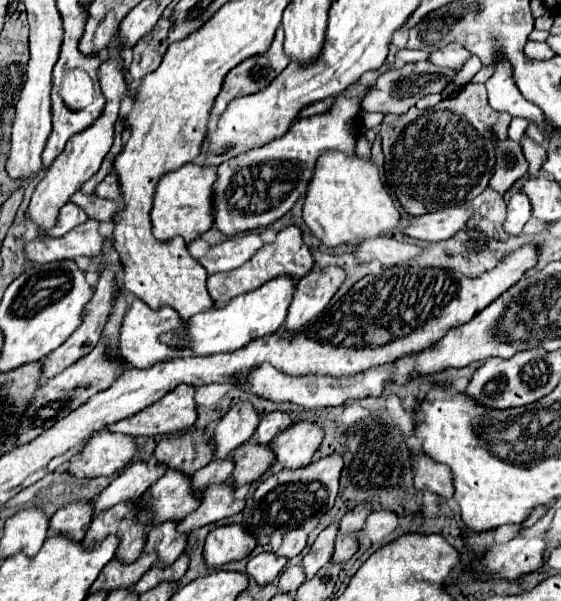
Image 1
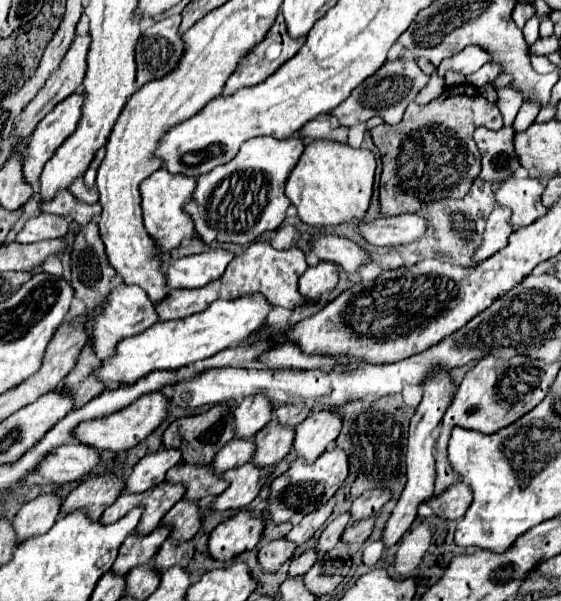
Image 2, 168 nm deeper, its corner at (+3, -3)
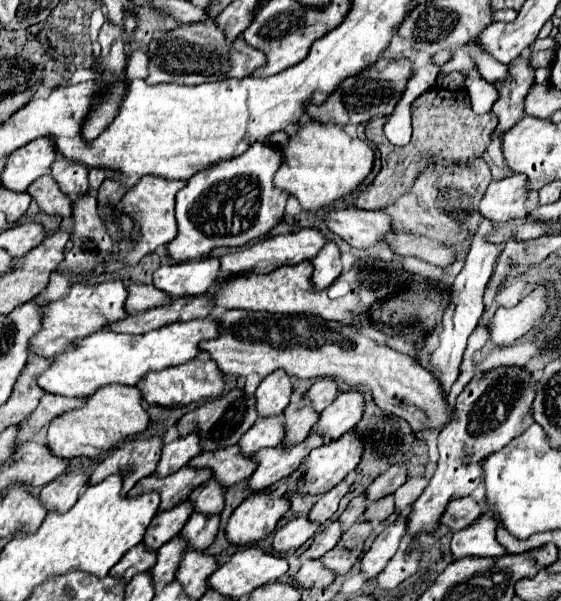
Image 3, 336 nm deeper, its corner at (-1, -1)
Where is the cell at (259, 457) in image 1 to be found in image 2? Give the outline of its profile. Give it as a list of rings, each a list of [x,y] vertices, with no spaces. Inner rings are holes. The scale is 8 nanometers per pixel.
[[[269,422],[263,430],[255,434],[257,450],[253,456],[253,464],[259,468],[267,468],[281,462],[291,450],[291,442],[295,438],[293,434],[295,434],[295,428]]]

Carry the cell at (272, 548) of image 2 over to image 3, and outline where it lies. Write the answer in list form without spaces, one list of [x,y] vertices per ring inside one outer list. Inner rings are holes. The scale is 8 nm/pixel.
[[[297,516],[295,520],[287,522],[281,530],[277,530],[273,538],[273,554],[285,556],[295,550],[299,550],[315,532],[319,526],[309,524],[305,516]]]

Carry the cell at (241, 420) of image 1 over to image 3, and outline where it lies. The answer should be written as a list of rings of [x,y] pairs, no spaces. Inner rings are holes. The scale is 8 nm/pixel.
[[[273,372],[271,376],[265,376],[255,392],[259,418],[279,416],[287,408],[289,396],[291,396],[291,380],[285,372]]]

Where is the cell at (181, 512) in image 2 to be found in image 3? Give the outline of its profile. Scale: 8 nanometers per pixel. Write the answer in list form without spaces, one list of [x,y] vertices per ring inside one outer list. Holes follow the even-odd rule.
[[[213,478],[207,484],[201,484],[195,488],[189,496],[193,510],[203,516],[215,516],[223,510],[223,486],[219,486]]]

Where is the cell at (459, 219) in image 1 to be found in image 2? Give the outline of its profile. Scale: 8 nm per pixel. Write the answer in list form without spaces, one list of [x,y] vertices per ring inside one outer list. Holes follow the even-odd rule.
[[[417,214],[379,216],[373,222],[359,222],[355,230],[371,246],[399,246],[415,242],[425,230],[425,220]]]

